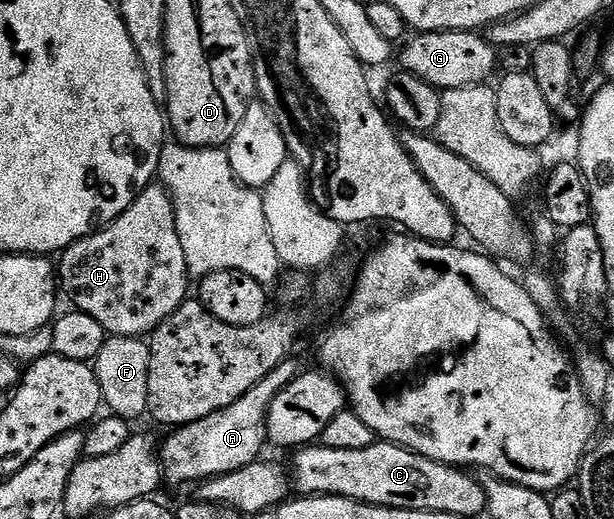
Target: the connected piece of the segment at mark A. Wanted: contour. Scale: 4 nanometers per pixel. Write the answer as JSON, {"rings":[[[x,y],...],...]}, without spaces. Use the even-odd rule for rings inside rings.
{"rings":[[[287,358],[284,363],[279,363],[277,369],[273,369],[245,397],[237,397],[233,405],[221,409],[217,413],[209,413],[209,417],[201,417],[201,421],[186,423],[183,427],[176,427],[170,432],[167,440],[161,443],[161,462],[163,464],[163,478],[175,487],[183,487],[186,483],[198,485],[205,479],[221,477],[227,473],[233,473],[237,469],[245,469],[245,465],[256,462],[267,443],[267,414],[269,407],[277,397],[277,393],[284,391],[292,381],[301,373],[301,367],[294,363],[294,358]]]}

